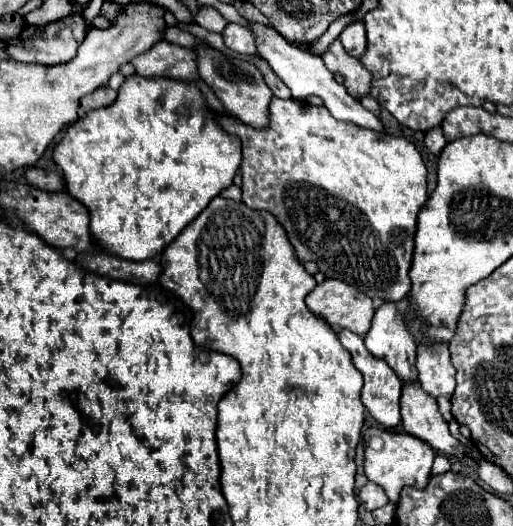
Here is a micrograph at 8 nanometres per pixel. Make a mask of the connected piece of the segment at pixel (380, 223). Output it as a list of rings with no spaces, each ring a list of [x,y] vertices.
[[[273,98],[271,102],[271,122],[267,130],[255,130],[239,120],[231,120],[227,116],[219,116],[219,124],[231,132],[237,134],[243,142],[243,164],[241,164],[241,176],[243,176],[243,202],[251,210],[267,210],[271,212],[277,222],[285,228],[289,244],[295,250],[295,256],[305,262],[311,260],[319,266],[319,272],[323,272],[327,278],[337,278],[343,280],[351,286],[355,286],[359,292],[363,292],[369,298],[379,298],[385,302],[399,302],[405,298],[411,290],[411,278],[409,278],[409,268],[413,262],[413,250],[415,250],[415,232],[417,232],[417,214],[419,210],[427,204],[427,168],[423,164],[423,158],[419,150],[415,148],[413,142],[409,142],[403,136],[391,136],[387,132],[375,132],[367,128],[359,128],[351,122],[341,122],[335,120],[325,106],[313,106],[303,100],[281,100]]]

